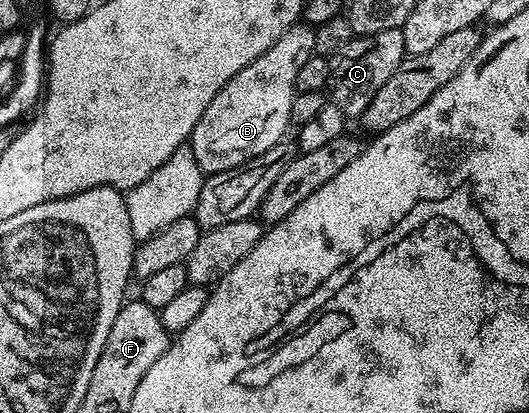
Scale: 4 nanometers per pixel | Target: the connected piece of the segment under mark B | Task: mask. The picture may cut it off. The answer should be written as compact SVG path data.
M305 23L295 24L270 49L263 51L259 59L247 63L247 67L243 67L243 71L231 78L221 88L219 95L215 95L211 103L207 103L207 111L203 111L199 123L195 123L191 138L191 148L202 174L228 173L240 169L253 158L263 155L263 151L282 144L284 137L281 136L284 135L285 129L290 128L291 99L298 93L299 70L311 56L314 56L313 29Z

